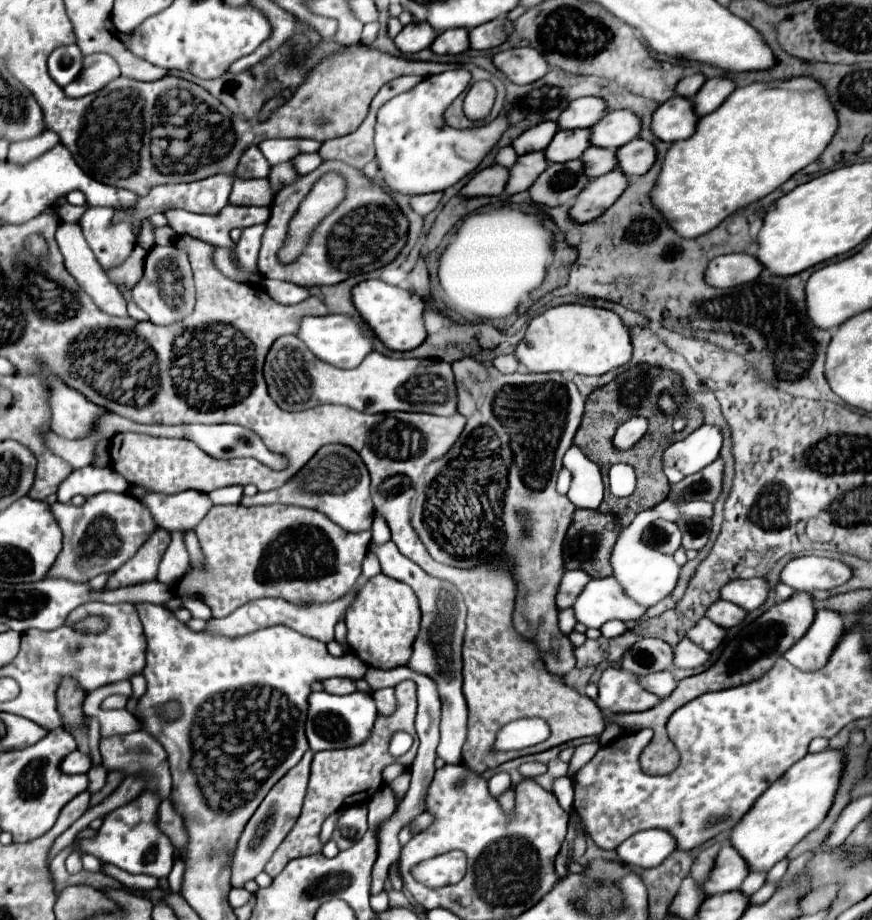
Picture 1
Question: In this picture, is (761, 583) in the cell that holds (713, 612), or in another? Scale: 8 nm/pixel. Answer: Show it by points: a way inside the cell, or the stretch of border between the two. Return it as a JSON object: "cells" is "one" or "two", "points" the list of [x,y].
{"cells":"two","points":[[721,598],[726,601],[734,602],[736,605],[742,606],[744,609],[746,609],[746,611],[749,612]]}

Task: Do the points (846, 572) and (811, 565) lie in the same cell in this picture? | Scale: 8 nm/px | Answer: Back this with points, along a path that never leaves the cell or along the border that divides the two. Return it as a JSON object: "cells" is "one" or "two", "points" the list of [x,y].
{"cells":"one","points":[[828,564]]}

